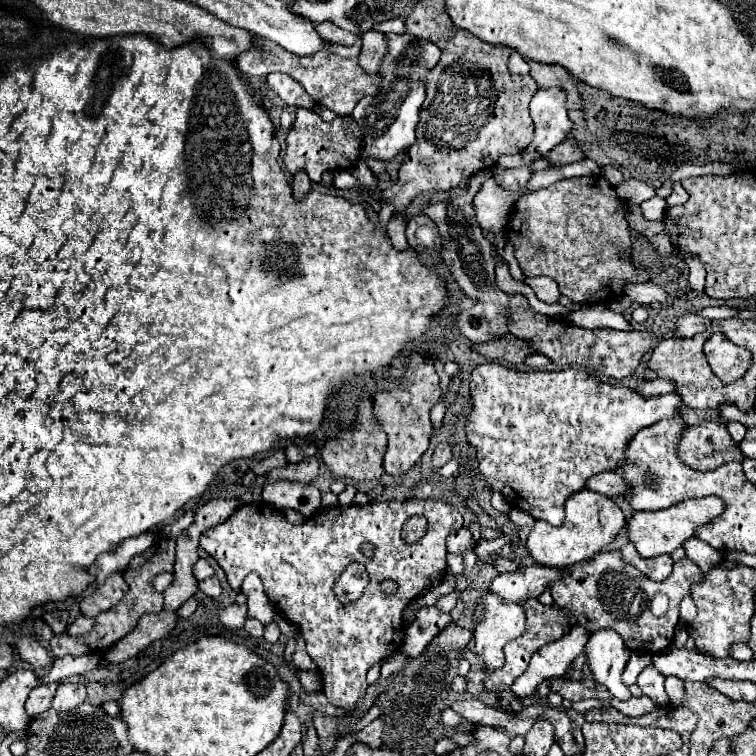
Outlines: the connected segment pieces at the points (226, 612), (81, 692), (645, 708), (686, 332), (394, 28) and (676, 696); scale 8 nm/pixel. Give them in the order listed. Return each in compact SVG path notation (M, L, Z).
M230 604L220 612L220 622L228 628L242 628L246 618L248 618L246 606L238 606L238 604Z
M60 684L54 700L52 700L52 708L56 712L68 712L72 708L76 708L78 704L82 704L88 698L86 688L82 684Z
M648 696L630 698L630 700L626 700L626 702L612 698L612 700L610 700L610 704L612 704L618 712L624 714L624 716L644 716L646 712L656 710L656 704L654 704Z
M686 314L686 316L680 316L678 322L674 324L676 326L676 338L684 338L684 336L694 336L698 332L704 332L706 328L710 328L712 320L700 316L700 314Z
M392 18L392 20L386 20L386 22L380 22L376 24L376 28L372 28L376 32L394 32L394 34L404 34L404 22L402 18Z
M670 676L670 678L666 678L664 688L668 692L670 706L684 708L684 682L680 678L676 678L676 676Z

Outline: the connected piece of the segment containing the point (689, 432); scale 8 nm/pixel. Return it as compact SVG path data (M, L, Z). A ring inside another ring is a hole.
M704 422L684 430L678 456L694 470L714 470L726 462L742 462L744 456L738 444L730 438L724 424Z

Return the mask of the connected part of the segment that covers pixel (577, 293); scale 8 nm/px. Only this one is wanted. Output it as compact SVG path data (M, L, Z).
M578 176L560 180L548 188L522 196L508 224L508 238L516 248L518 264L524 276L548 276L558 282L560 294L578 304L610 304L622 296L628 284L648 282L646 270L632 262L632 232L626 222L626 206L604 176Z

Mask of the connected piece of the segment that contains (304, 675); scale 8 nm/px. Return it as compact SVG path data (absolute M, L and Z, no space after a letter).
M298 670L298 678L300 678L300 684L302 684L308 692L318 692L318 690L320 690L320 682L318 682L318 676L316 676L314 672Z

